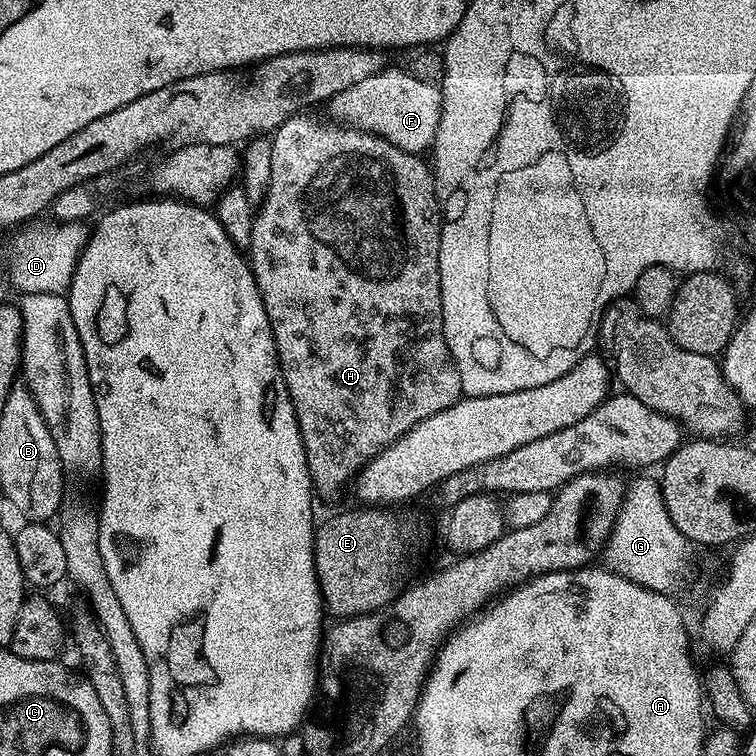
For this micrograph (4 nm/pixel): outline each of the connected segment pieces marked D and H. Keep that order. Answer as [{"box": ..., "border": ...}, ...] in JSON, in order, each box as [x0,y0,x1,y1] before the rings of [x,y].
[{"box":[6,222,89,294],"border":[[[29,222],[15,233],[17,236],[12,240],[12,253],[6,265],[8,279],[15,287],[17,284],[21,288],[19,291],[24,294],[67,293],[78,266],[78,258],[88,245],[89,225],[84,222],[40,223],[44,222]]]},{"box":[246,114,462,496],"border":[[[297,114],[291,116],[286,123],[281,124],[271,137],[273,146],[273,157],[271,159],[271,173],[268,192],[265,194],[263,203],[259,205],[252,222],[252,233],[246,245],[246,255],[252,266],[252,273],[256,279],[262,302],[266,306],[266,314],[270,318],[270,326],[274,334],[276,343],[276,353],[280,359],[280,369],[284,375],[284,381],[288,387],[288,393],[292,399],[292,405],[298,418],[298,426],[302,434],[302,446],[306,450],[306,462],[312,475],[312,486],[317,493],[324,496],[332,496],[335,492],[340,492],[344,487],[351,485],[356,476],[367,464],[372,461],[378,453],[386,446],[390,446],[402,434],[406,434],[414,426],[450,406],[454,406],[462,399],[462,389],[460,387],[460,369],[457,361],[448,350],[448,337],[444,335],[444,311],[442,310],[442,290],[440,289],[440,271],[438,270],[438,250],[440,249],[440,230],[442,227],[442,205],[438,199],[438,185],[434,175],[434,168],[431,163],[424,161],[423,155],[415,152],[407,152],[390,142],[383,140],[381,136],[375,136],[372,132],[366,132],[363,128],[354,128],[345,126],[340,122],[331,122],[332,124],[323,124],[320,120],[315,120],[312,116]]]}]

